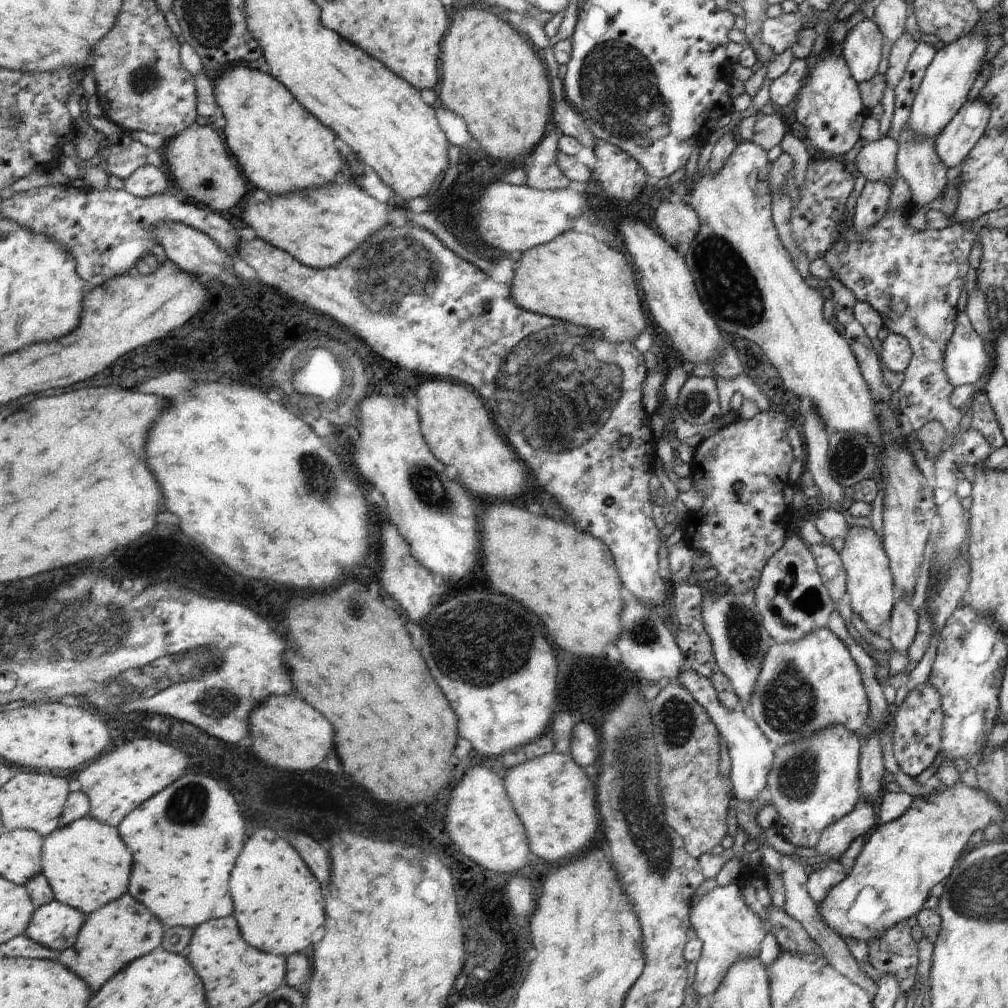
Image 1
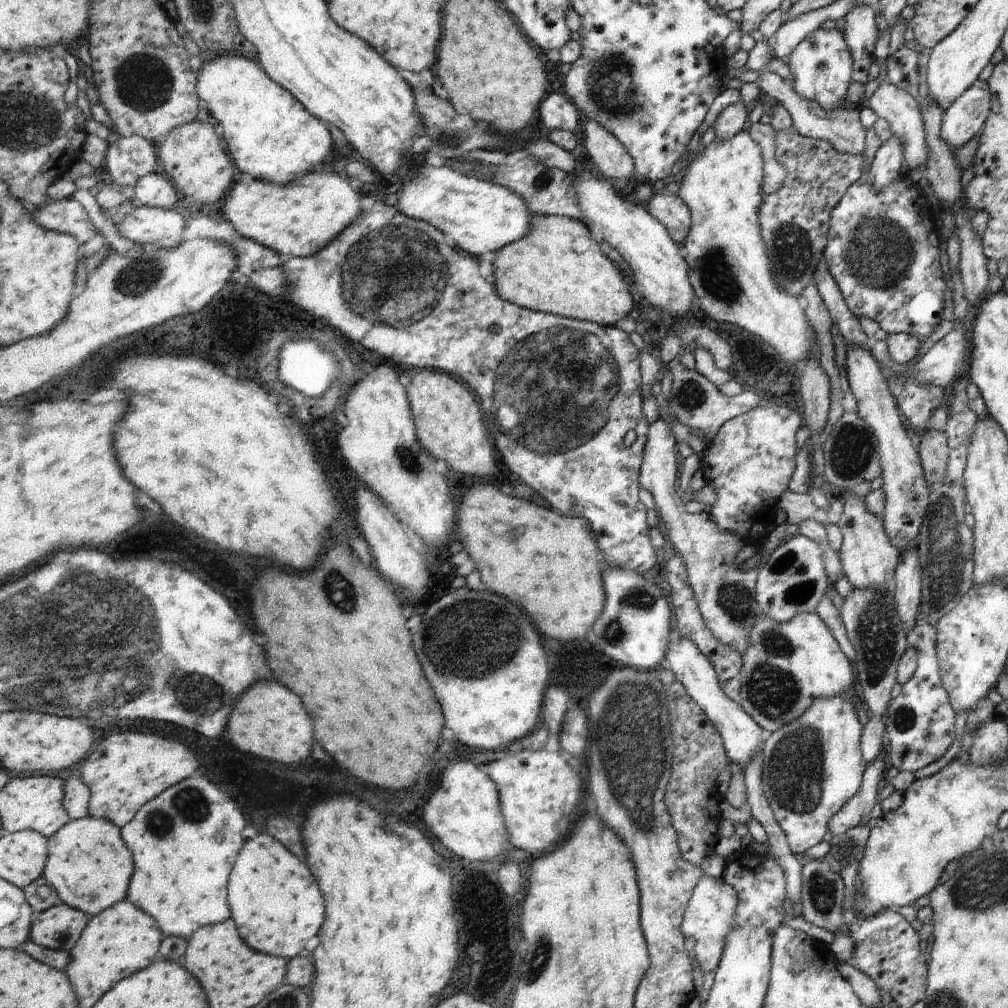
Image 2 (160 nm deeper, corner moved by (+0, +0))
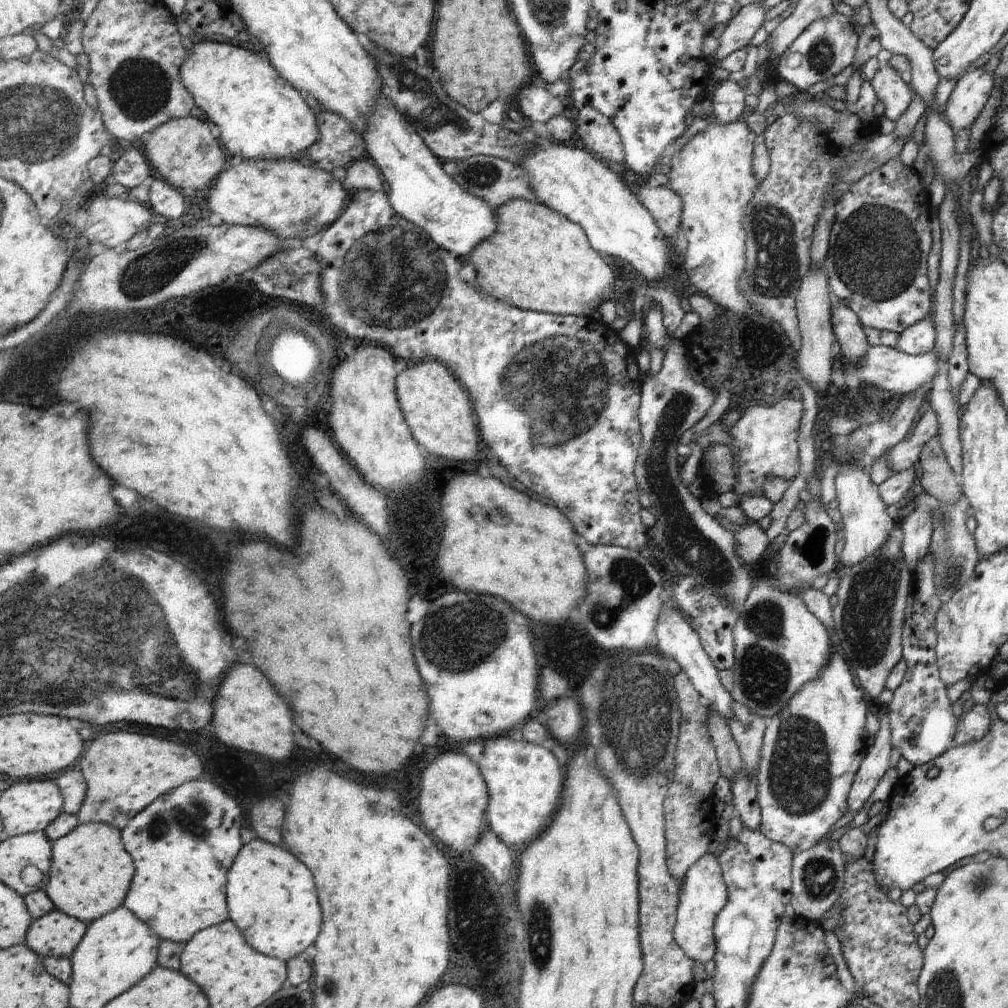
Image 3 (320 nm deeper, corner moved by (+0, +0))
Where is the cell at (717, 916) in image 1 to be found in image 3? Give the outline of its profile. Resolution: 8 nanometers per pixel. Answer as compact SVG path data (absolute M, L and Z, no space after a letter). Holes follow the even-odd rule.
M712 853L706 854L692 866L683 880L685 885L682 886L682 904L678 912L677 942L688 952L690 958L704 965L716 957L717 938L712 928L716 928L717 918L729 902L729 888L720 861Z

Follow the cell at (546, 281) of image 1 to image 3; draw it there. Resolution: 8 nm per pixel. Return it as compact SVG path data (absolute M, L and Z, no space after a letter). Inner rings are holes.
M513 199L498 208L497 218L501 226L493 237L486 238L470 255L477 269L478 284L496 300L508 302L514 307L556 315L589 317L604 302L614 300L616 278L612 266L590 244L589 235L582 226L564 214L543 203L525 199Z

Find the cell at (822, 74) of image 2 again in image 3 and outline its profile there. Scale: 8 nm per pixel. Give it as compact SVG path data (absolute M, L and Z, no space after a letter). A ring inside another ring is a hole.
M834 11L828 18L814 20L799 36L792 42L792 45L785 51L775 63L773 78L783 79L786 83L796 87L826 81L839 75L845 68L854 62L858 44L858 34L854 29L852 19ZM790 54L800 54L802 62L800 66L790 68L787 61Z

